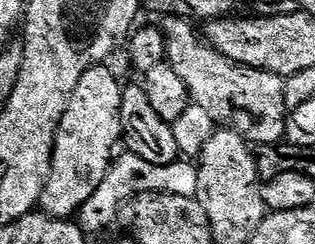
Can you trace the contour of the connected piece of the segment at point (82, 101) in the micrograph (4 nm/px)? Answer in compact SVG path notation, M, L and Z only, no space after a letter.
M96 66L81 74L81 82L77 82L77 90L73 90L69 98L69 106L61 118L53 146L51 169L41 201L42 211L46 215L74 217L101 186L116 155L115 143L118 145L122 137L123 90L124 85L119 84L118 78L107 66Z

